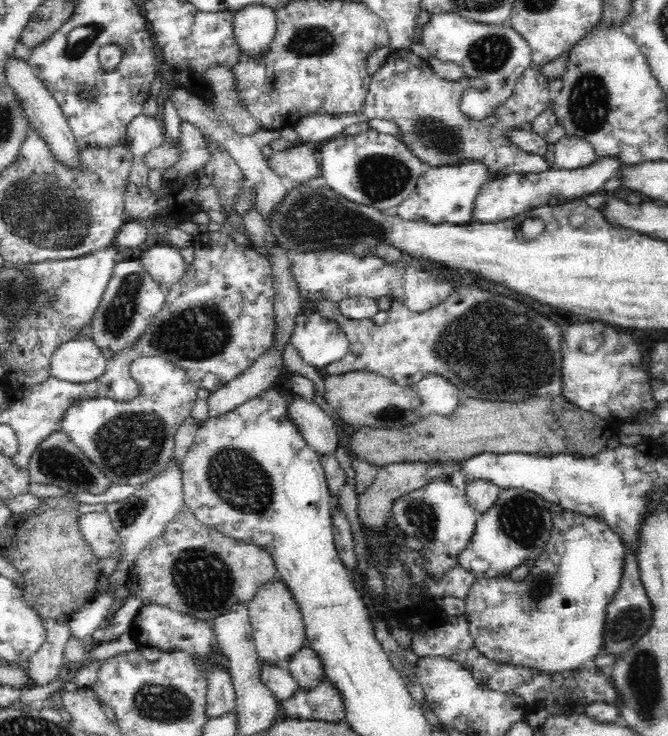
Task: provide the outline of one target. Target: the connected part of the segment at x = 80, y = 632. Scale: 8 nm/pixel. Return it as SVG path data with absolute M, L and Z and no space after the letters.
M113 588L111 592L99 593L93 596L92 600L79 608L76 612L68 616L72 632L80 639L84 636L91 636L96 628L99 628L111 616L111 605L113 604L113 593L117 589Z

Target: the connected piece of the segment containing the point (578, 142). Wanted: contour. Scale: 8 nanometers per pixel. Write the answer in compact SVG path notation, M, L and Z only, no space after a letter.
M566 134L555 143L553 151L553 166L566 170L586 168L599 159L590 142Z

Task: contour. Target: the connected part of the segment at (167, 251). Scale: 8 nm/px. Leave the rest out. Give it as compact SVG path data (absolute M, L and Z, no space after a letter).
M158 242L151 247L143 247L140 261L154 280L168 288L185 275L185 264L180 247L167 242Z

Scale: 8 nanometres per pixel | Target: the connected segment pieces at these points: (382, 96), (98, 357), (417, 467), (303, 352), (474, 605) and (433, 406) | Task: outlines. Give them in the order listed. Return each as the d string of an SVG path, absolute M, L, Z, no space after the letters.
M394 48L384 66L372 76L370 92L368 92L364 106L359 111L342 115L308 115L301 118L294 129L299 133L300 142L318 144L342 135L344 129L351 124L384 119L395 122L402 130L401 141L408 144L418 158L432 166L456 162L458 158L479 158L489 164L491 177L506 174L506 172L542 172L548 169L546 157L520 149L518 145L510 141L505 132L509 127L520 127L524 122L534 120L544 110L544 106L552 96L549 78L541 70L530 67L516 83L514 95L504 103L498 104L498 108L482 120L474 120L460 111L463 94L470 88L484 92L488 88L488 83L484 79L471 79L470 77L463 78L460 82L446 82L434 74L427 59L414 54L411 49Z
M76 334L62 340L51 356L49 374L68 382L88 382L98 378L107 364L104 350L94 339Z
M450 460L450 462L442 461L411 461L406 463L393 463L385 465L378 472L374 482L366 488L365 492L360 496L360 516L363 526L378 530L384 528L392 519L391 507L394 500L400 496L405 496L408 492L420 488L426 482L435 481L436 478L444 480L452 480L455 474L463 474L464 466L467 460Z
M309 307L298 315L291 344L304 362L316 369L338 362L349 348L349 340L340 325Z
M570 511L560 514L552 514L551 521L554 524L554 530L550 532L550 540L544 544L542 552L534 558L529 572L522 579L514 579L510 574L502 577L475 577L472 584L468 586L468 592L464 596L465 614L470 621L470 630L477 647L489 658L497 658L500 662L508 664L527 664L533 666L542 672L562 672L574 670L580 666L593 661L600 652L605 650L605 628L608 605L614 600L614 595L618 592L624 576L625 556L627 555L624 541L614 533L606 523L598 521L596 518L579 515Z
M438 373L424 374L418 382L414 384L419 394L421 414L448 414L456 408L458 400L462 398L460 390L445 376Z

